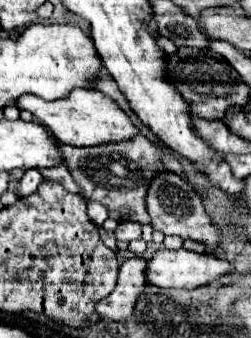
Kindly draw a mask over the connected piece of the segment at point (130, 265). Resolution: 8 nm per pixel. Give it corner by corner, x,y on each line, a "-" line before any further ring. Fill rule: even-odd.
139,257
125,259
119,267
119,281
115,289
97,303
97,315
107,321
125,321
133,315
133,305
147,285
145,281
145,261

